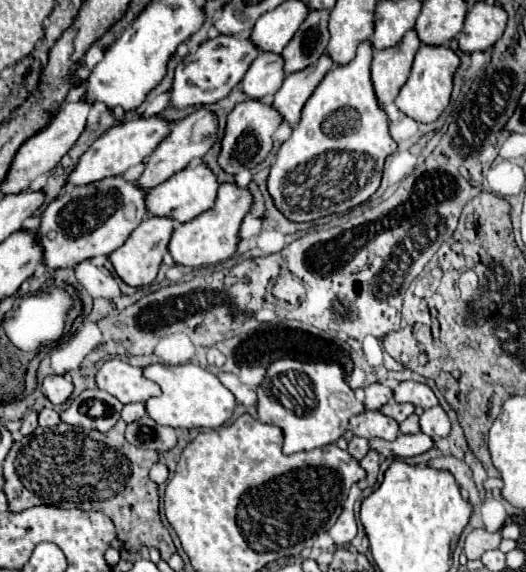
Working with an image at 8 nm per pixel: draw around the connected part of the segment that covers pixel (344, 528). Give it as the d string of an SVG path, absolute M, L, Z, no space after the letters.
M357 484L351 487L344 504L342 504L343 510L340 518L330 528L330 536L334 538L336 546L348 546L356 538L358 525L354 514L354 504L359 499L361 492Z

